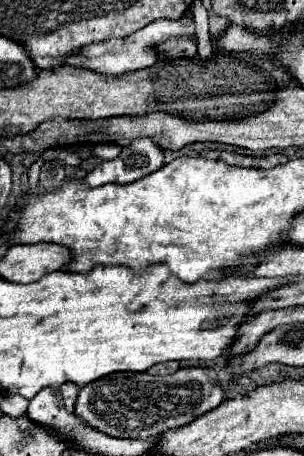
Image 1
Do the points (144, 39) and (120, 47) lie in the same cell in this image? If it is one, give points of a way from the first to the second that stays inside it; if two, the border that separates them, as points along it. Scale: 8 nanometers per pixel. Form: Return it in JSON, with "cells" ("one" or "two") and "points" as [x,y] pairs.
{"cells":"one","points":[[131,47]]}

